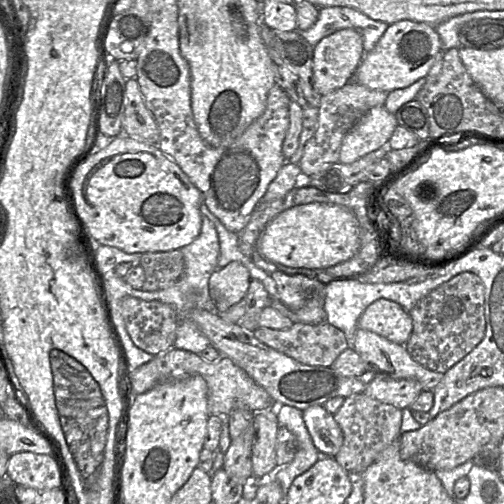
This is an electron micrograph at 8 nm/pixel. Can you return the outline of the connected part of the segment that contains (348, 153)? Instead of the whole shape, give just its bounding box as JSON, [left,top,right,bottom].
[339,105,398,164]

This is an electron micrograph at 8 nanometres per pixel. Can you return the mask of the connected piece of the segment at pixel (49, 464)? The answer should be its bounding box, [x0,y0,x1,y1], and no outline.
[7,454,60,489]

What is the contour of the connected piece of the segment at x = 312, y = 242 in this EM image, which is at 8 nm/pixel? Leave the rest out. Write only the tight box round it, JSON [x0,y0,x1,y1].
[258,203,360,269]

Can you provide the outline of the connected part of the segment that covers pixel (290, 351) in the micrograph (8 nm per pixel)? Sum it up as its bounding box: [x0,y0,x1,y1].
[253,322,349,367]

